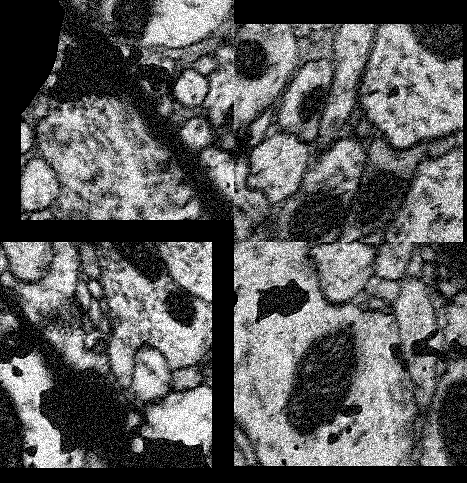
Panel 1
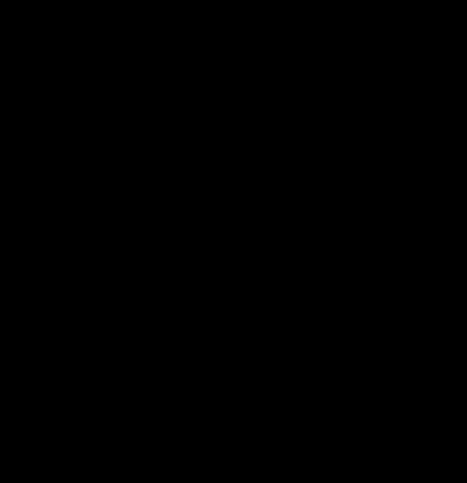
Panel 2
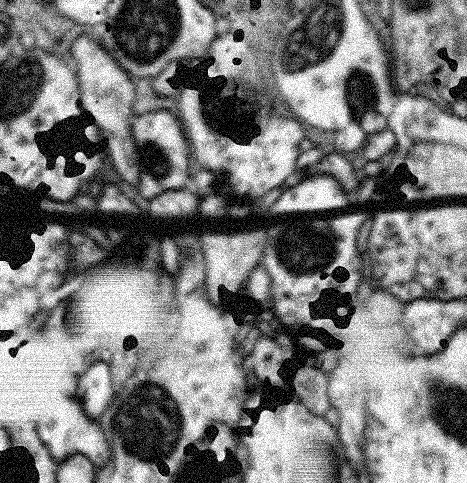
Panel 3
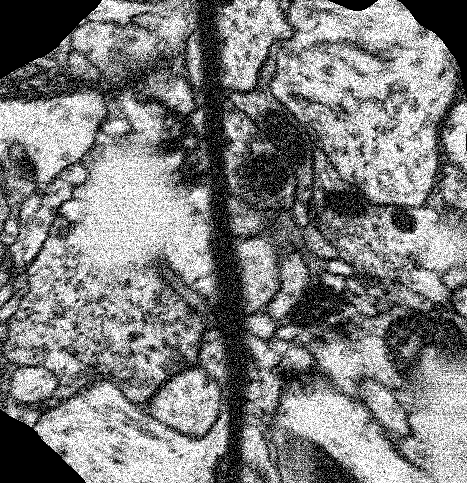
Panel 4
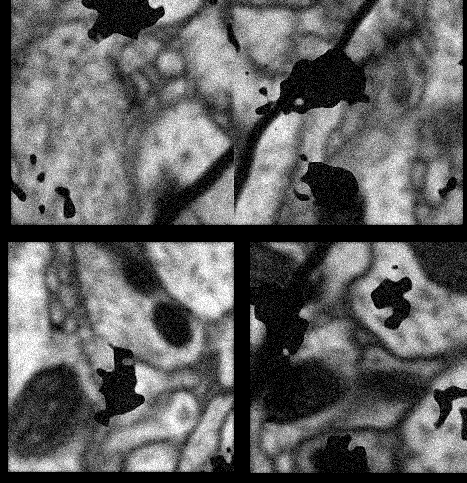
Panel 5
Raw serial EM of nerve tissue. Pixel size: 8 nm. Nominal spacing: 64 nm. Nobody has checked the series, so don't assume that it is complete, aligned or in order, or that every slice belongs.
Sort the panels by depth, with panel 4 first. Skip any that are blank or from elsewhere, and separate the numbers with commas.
4, 1, 3, 5

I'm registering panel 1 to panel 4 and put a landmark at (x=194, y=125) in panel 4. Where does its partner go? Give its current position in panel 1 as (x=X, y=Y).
(x=244, y=152)

